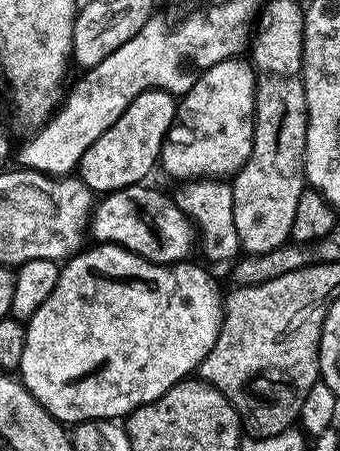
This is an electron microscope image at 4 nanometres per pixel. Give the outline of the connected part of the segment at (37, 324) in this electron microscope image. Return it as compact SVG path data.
M96 244L93 245L93 250L87 250L87 248L81 249L79 252L71 255L60 266L60 275L58 276L58 284L54 288L54 292L50 292L50 296L46 296L46 304L42 304L42 308L38 308L38 312L34 312L32 318L27 319L26 322L26 348L22 348L22 360L18 367L18 377L21 382L24 383L24 387L32 393L34 400L38 400L38 404L42 404L42 408L46 408L46 412L50 412L50 416L54 416L60 422L65 424L75 424L77 422L103 422L105 420L124 420L127 419L129 414L138 409L142 404L150 404L154 400L158 400L158 396L162 396L171 386L176 386L180 382L185 381L189 377L188 374L199 367L200 362L207 356L210 352L210 348L214 348L214 340L218 340L218 332L220 331L220 324L224 319L224 304L222 301L222 293L216 287L216 282L203 270L200 266L191 266L191 261L185 260L182 262L177 262L172 265L161 264L159 262L147 262L142 256L138 256L134 252L130 252L126 248L121 246L114 246L111 244Z

